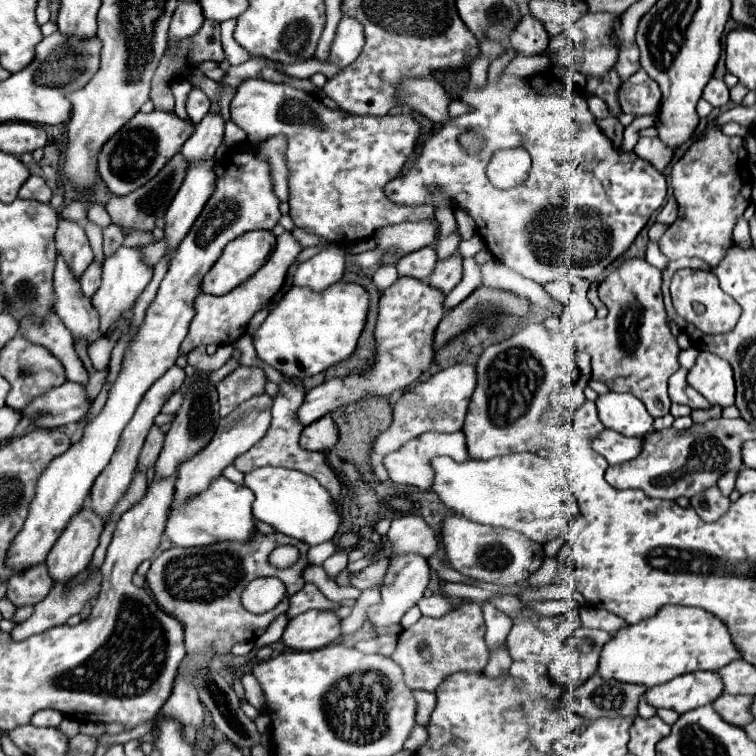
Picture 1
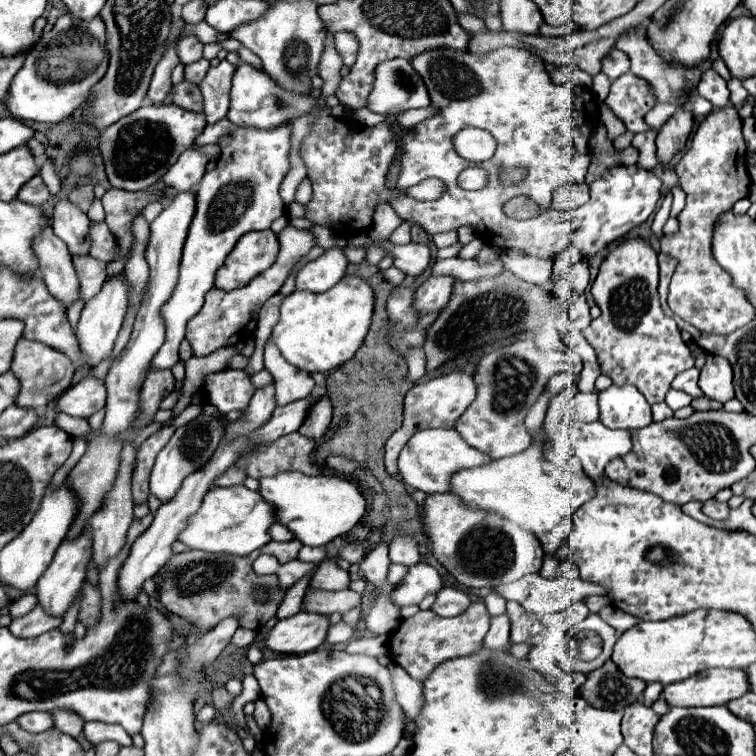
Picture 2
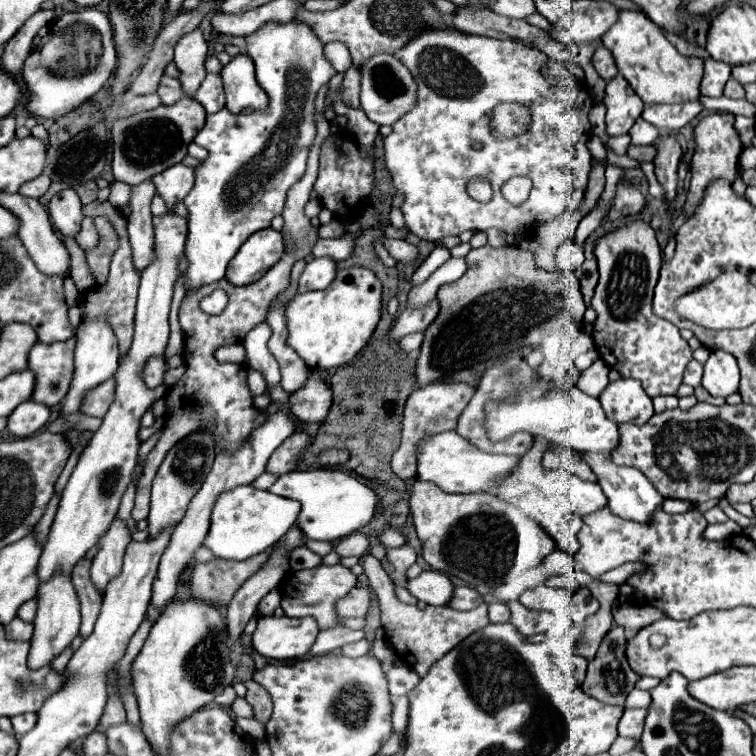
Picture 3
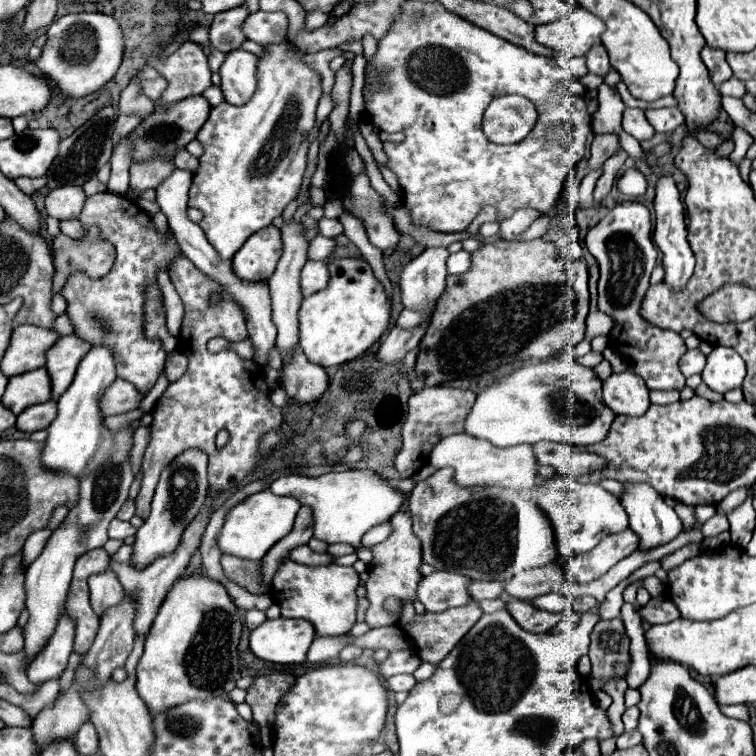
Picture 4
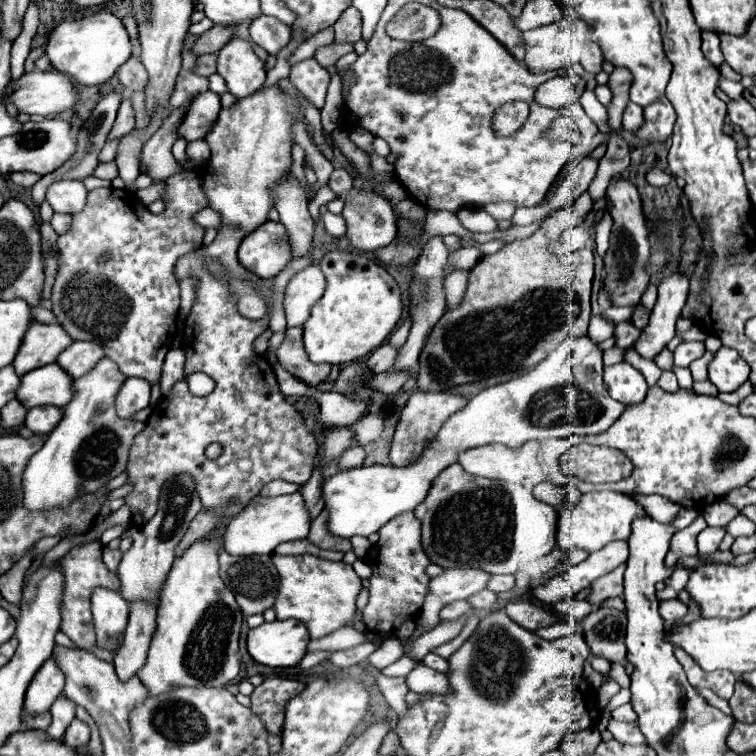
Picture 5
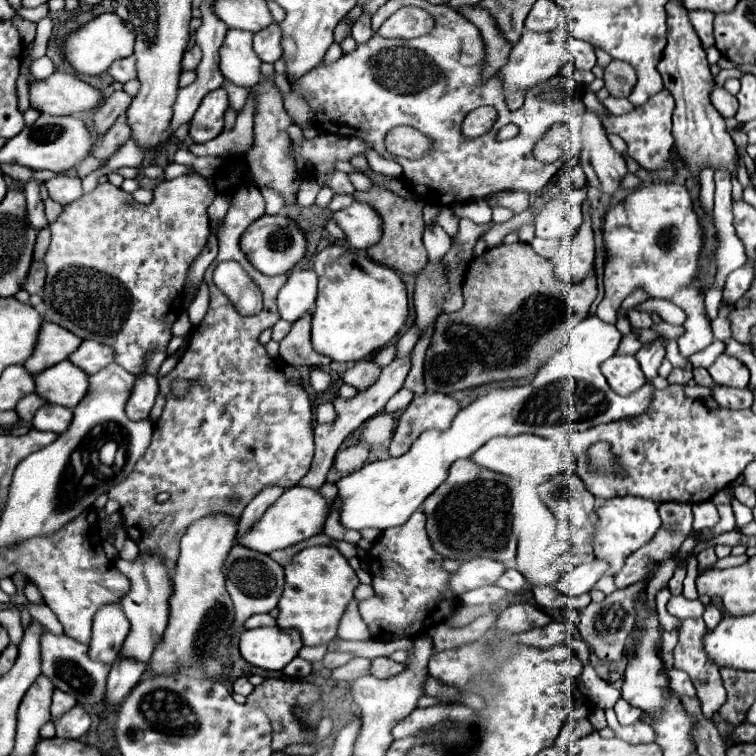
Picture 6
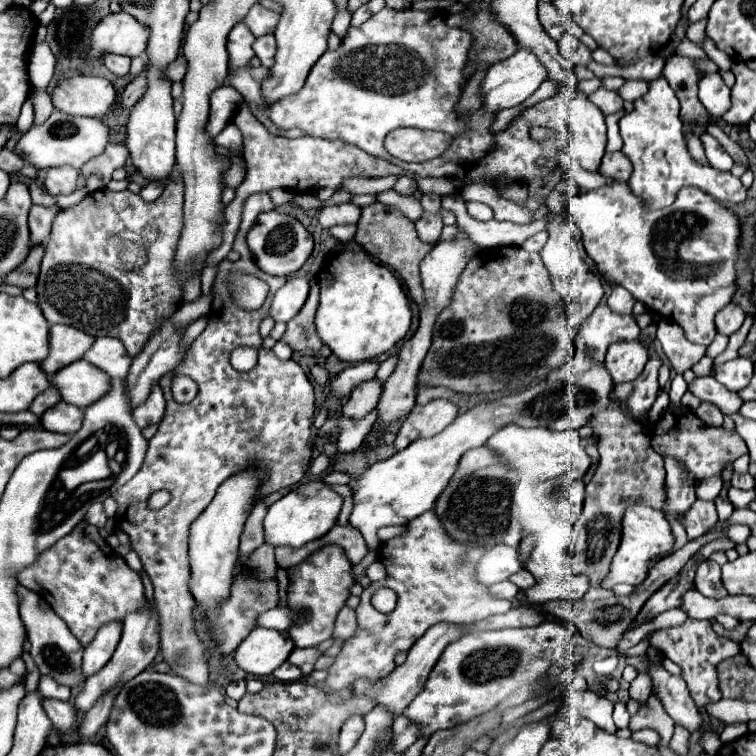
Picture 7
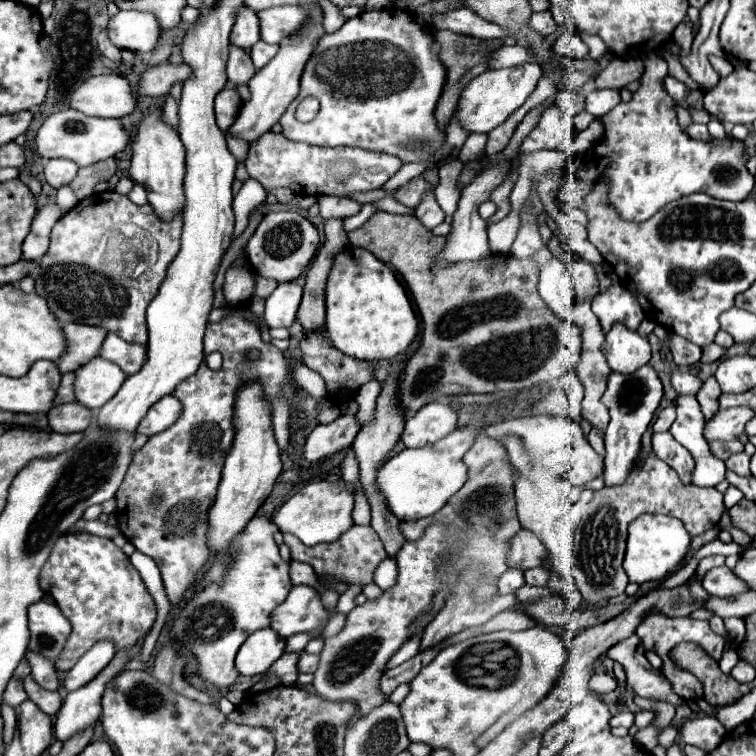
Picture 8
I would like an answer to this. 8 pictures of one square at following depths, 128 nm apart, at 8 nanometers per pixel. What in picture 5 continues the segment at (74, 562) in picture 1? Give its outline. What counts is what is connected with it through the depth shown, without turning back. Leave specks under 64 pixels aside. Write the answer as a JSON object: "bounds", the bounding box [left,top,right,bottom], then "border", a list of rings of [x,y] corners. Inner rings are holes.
{"bounds":[24,658,64,716],"border":[[[48,658],[26,690],[24,712],[28,716],[44,714],[52,706],[52,702],[62,694],[62,688],[64,688],[64,676],[60,676],[60,668],[52,664],[52,658]]]}

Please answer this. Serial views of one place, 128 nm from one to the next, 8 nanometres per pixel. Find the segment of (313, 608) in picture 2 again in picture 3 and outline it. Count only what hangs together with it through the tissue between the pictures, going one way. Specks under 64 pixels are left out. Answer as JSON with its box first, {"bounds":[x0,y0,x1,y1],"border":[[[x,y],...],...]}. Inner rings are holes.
{"bounds":[336,588,372,618],"border":[[[352,588],[344,600],[336,606],[342,618],[366,618],[368,608],[372,602],[372,590],[370,588]]]}

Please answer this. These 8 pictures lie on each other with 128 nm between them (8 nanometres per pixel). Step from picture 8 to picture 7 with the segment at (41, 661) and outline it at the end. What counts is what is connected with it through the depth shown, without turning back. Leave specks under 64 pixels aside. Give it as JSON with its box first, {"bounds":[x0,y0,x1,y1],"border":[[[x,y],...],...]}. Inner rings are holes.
{"bounds":[38,676,72,700],"border":[[[40,676],[40,684],[38,684],[38,692],[46,698],[58,698],[58,700],[70,700],[72,690],[68,686],[58,684],[54,678],[50,676]]]}

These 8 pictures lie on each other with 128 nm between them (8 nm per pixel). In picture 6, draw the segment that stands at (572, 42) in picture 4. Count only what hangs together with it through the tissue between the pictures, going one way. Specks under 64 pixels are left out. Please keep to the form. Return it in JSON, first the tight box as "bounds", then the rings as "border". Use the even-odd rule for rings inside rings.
{"bounds":[498,30,570,110],"border":[[[526,30],[522,34],[520,42],[512,48],[512,52],[508,56],[508,62],[498,70],[498,78],[502,80],[504,94],[506,94],[506,106],[510,110],[516,110],[524,104],[524,94],[528,88],[558,74],[560,68],[570,60],[568,50],[564,48],[566,40],[568,40],[568,34],[562,30],[556,30],[556,32],[530,32],[530,30]]]}

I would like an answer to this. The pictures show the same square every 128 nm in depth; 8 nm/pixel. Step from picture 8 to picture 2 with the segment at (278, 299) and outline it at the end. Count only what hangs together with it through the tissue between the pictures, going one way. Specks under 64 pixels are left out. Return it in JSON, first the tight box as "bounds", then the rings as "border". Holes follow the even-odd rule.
{"bounds":[296,248,348,292],"border":[[[330,248],[326,250],[320,258],[308,262],[296,278],[296,288],[298,290],[310,290],[310,292],[326,292],[338,280],[346,274],[348,260],[342,254],[340,248]]]}

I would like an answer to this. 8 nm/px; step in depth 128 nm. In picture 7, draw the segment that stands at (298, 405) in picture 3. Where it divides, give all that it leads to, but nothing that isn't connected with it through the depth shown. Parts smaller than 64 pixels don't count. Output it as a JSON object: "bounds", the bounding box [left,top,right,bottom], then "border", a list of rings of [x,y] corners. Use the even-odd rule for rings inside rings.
{"bounds":[282,278,330,356],"border":[[[316,278],[310,280],[310,294],[302,310],[288,322],[288,330],[282,336],[286,344],[290,344],[292,350],[298,352],[310,352],[310,354],[320,354],[328,356],[330,348],[320,340],[316,326],[314,326],[314,316],[318,310],[318,282]]]}

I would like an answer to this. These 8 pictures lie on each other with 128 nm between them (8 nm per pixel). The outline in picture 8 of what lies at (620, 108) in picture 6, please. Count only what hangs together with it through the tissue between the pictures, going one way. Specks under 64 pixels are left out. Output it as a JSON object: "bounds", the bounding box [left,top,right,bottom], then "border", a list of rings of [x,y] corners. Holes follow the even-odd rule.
{"bounds":[586,88,620,118],"border":[[[610,88],[594,90],[590,96],[586,96],[586,112],[600,118],[606,112],[610,112],[618,102],[620,102],[620,92],[618,90],[610,90]]]}

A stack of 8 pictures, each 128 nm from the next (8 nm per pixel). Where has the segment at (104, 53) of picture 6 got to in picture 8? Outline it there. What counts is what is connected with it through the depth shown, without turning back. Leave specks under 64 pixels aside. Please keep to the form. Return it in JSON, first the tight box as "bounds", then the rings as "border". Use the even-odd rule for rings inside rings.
{"bounds":[108,10,162,52],"border":[[[120,10],[108,22],[108,36],[112,44],[126,50],[150,52],[162,34],[160,22],[150,12]]]}

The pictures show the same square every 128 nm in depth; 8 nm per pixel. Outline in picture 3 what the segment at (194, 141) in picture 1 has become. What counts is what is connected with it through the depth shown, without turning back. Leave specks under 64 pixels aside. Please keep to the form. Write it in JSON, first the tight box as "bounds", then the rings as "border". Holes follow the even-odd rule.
{"bounds":[154,164,194,212],"border":[[[176,164],[160,174],[156,174],[154,178],[156,190],[162,196],[162,200],[168,206],[168,212],[174,212],[174,204],[184,200],[186,194],[192,190],[194,184],[194,168],[188,168],[184,164]]]}

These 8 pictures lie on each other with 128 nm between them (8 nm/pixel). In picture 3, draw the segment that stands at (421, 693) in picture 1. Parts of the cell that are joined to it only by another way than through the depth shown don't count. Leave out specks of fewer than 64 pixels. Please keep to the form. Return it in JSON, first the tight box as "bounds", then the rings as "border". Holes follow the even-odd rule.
{"bounds":[388,666,420,696],"border":[[[410,666],[390,668],[388,670],[388,682],[390,682],[390,694],[392,696],[404,696],[408,690],[412,690],[418,684],[420,676]]]}

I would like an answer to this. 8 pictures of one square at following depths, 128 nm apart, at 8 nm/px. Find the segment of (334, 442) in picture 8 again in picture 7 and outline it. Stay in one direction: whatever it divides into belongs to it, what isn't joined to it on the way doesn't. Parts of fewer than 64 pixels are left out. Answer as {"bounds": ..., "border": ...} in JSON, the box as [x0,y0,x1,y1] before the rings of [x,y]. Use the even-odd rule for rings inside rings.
{"bounds":[342,380,382,420],"border":[[[368,380],[362,386],[358,386],[352,392],[348,404],[342,408],[342,414],[352,420],[364,418],[368,412],[372,412],[376,408],[376,400],[380,398],[380,388],[382,388],[382,384],[378,380]]]}

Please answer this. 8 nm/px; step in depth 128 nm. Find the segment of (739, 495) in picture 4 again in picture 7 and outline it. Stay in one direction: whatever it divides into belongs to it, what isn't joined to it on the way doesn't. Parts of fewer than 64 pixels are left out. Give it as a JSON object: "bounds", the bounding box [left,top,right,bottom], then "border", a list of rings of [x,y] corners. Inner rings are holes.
{"bounds":[680,500,718,540],"border":[[[696,500],[680,518],[680,524],[688,534],[688,540],[702,536],[716,522],[718,522],[718,512],[714,502],[704,502],[704,500]]]}

